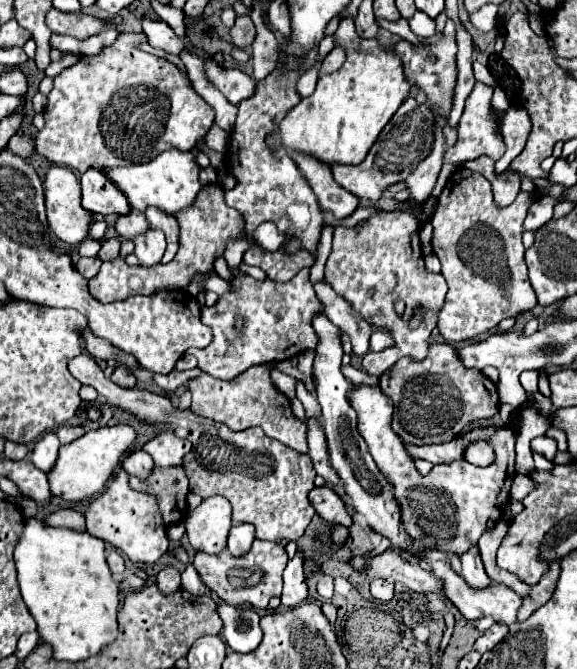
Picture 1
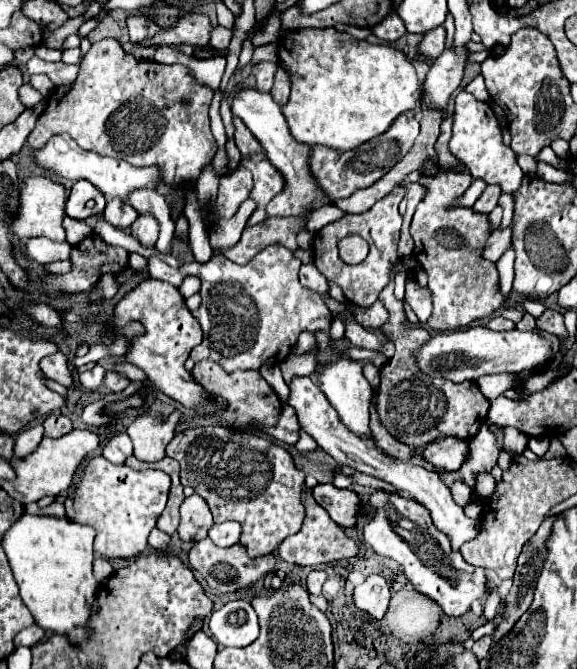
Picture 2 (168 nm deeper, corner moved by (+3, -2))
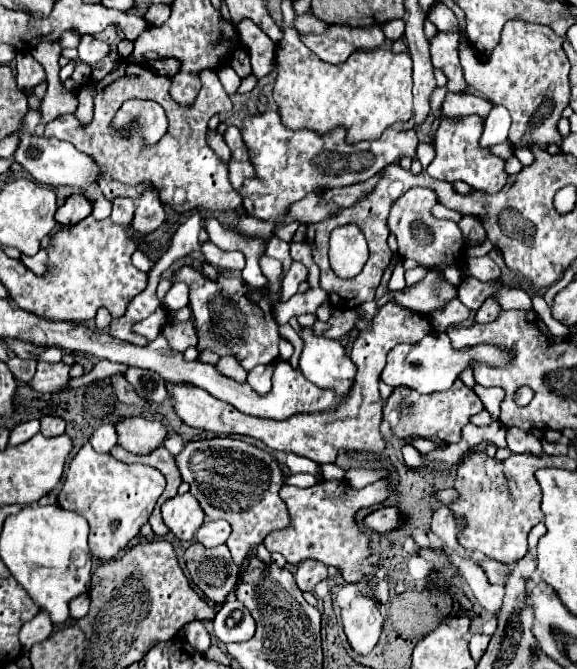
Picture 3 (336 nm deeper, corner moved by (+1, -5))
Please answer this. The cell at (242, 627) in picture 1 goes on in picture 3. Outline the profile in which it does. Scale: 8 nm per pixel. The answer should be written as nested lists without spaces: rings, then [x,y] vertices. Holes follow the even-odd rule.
[[[235,598],[227,600],[227,604],[217,612],[213,624],[215,624],[215,636],[223,644],[245,642],[255,634],[255,622],[249,610],[245,610],[245,606],[241,606],[241,602],[237,602]]]

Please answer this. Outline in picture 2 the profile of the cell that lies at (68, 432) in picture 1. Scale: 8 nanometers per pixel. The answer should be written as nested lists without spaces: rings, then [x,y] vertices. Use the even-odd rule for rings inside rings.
[[[49,415],[43,423],[45,427],[45,437],[51,437],[51,439],[57,439],[57,437],[63,437],[67,433],[73,431],[73,425],[67,417],[63,415]]]

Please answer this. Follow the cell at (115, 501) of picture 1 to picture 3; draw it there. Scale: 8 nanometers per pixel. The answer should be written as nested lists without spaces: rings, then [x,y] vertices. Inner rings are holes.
[[[89,442],[69,462],[59,506],[81,514],[89,522],[89,550],[95,558],[111,560],[139,534],[139,528],[149,520],[149,514],[165,490],[165,478],[159,470],[143,464],[123,464],[111,454],[95,452]]]

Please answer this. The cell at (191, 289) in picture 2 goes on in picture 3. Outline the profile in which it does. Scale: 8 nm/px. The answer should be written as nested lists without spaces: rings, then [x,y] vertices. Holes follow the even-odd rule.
[[[177,282],[169,288],[169,292],[163,298],[163,306],[167,310],[179,310],[183,306],[187,306],[187,298],[189,298],[189,290],[183,282]]]

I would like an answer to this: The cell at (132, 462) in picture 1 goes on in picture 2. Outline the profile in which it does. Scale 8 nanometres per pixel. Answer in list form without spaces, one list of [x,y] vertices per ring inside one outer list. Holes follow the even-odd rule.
[[[125,433],[115,435],[107,445],[103,445],[103,457],[115,465],[123,465],[127,457],[133,455],[133,443]]]

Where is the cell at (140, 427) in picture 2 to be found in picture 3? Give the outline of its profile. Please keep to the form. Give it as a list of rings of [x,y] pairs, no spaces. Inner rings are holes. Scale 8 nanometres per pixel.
[[[141,416],[121,418],[115,422],[117,444],[133,454],[147,454],[163,442],[167,428],[157,420],[147,420]]]

